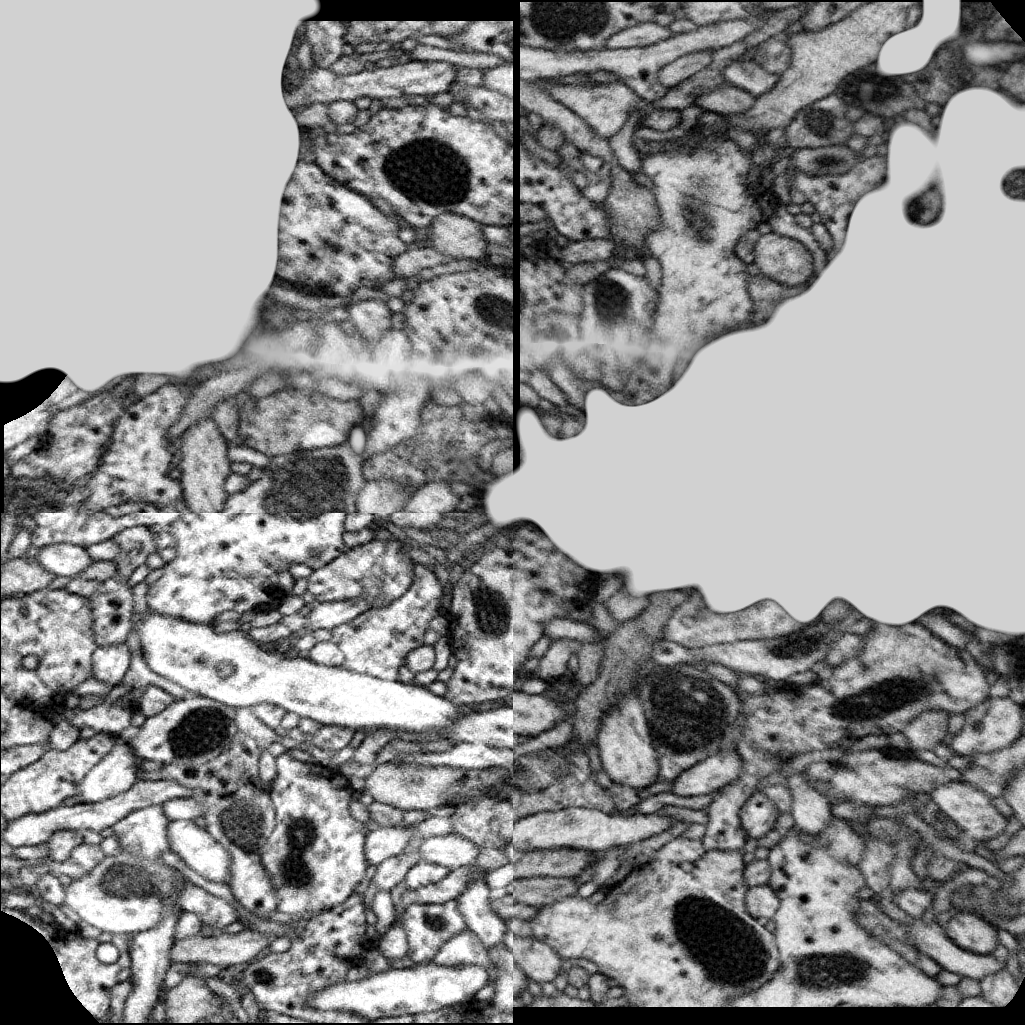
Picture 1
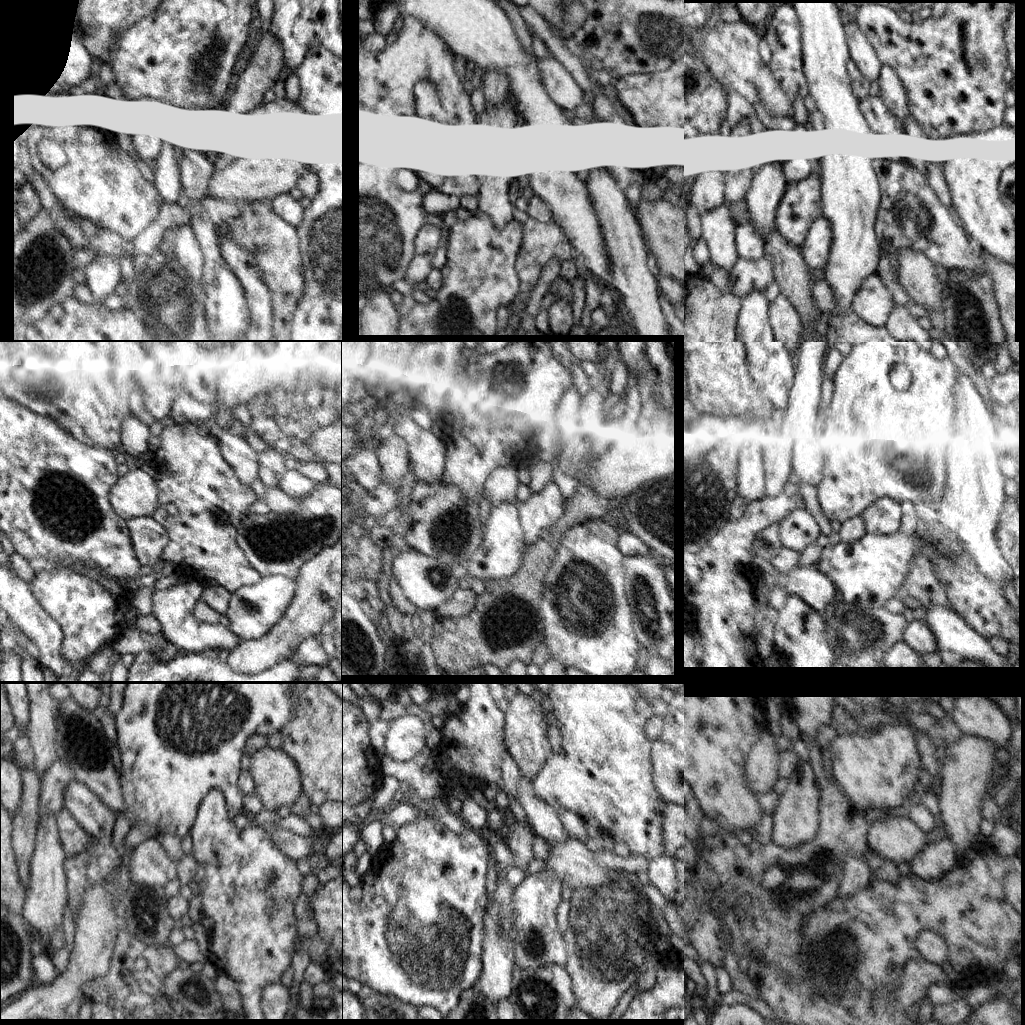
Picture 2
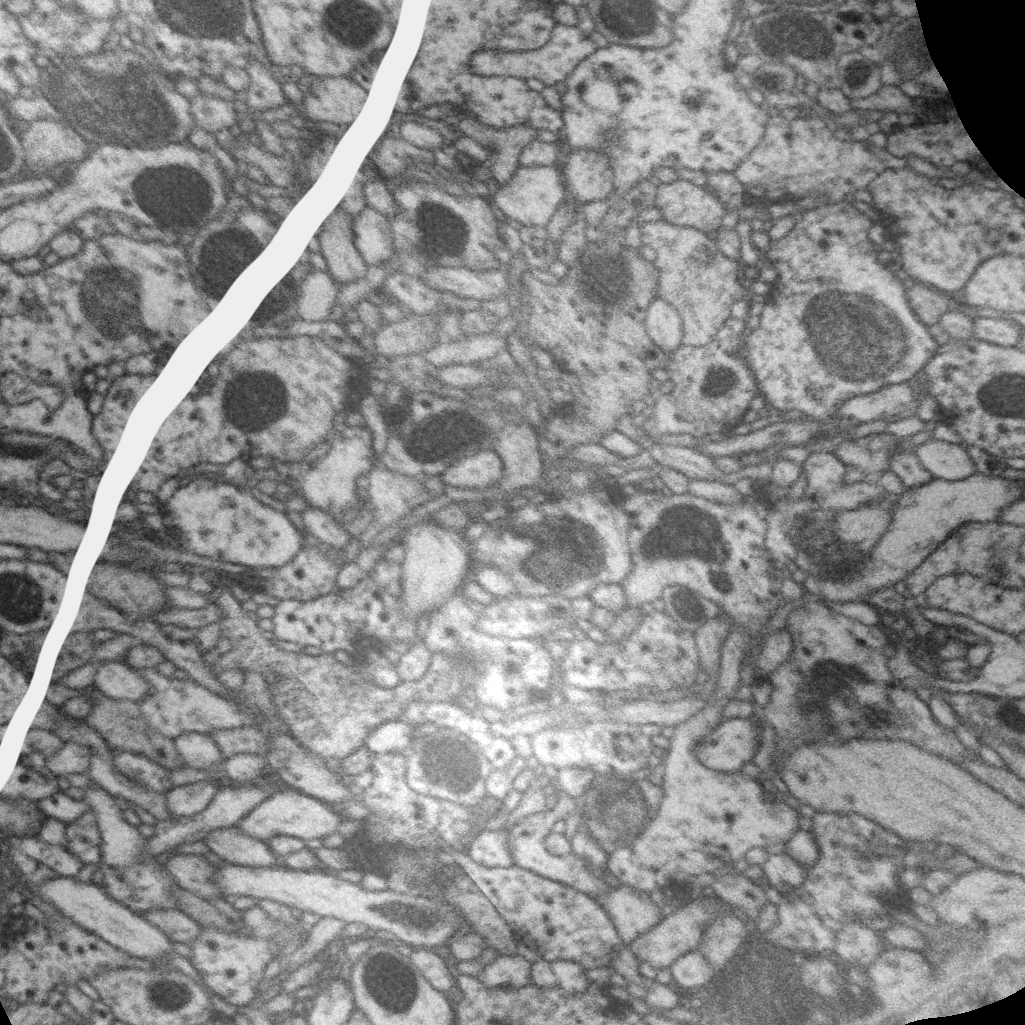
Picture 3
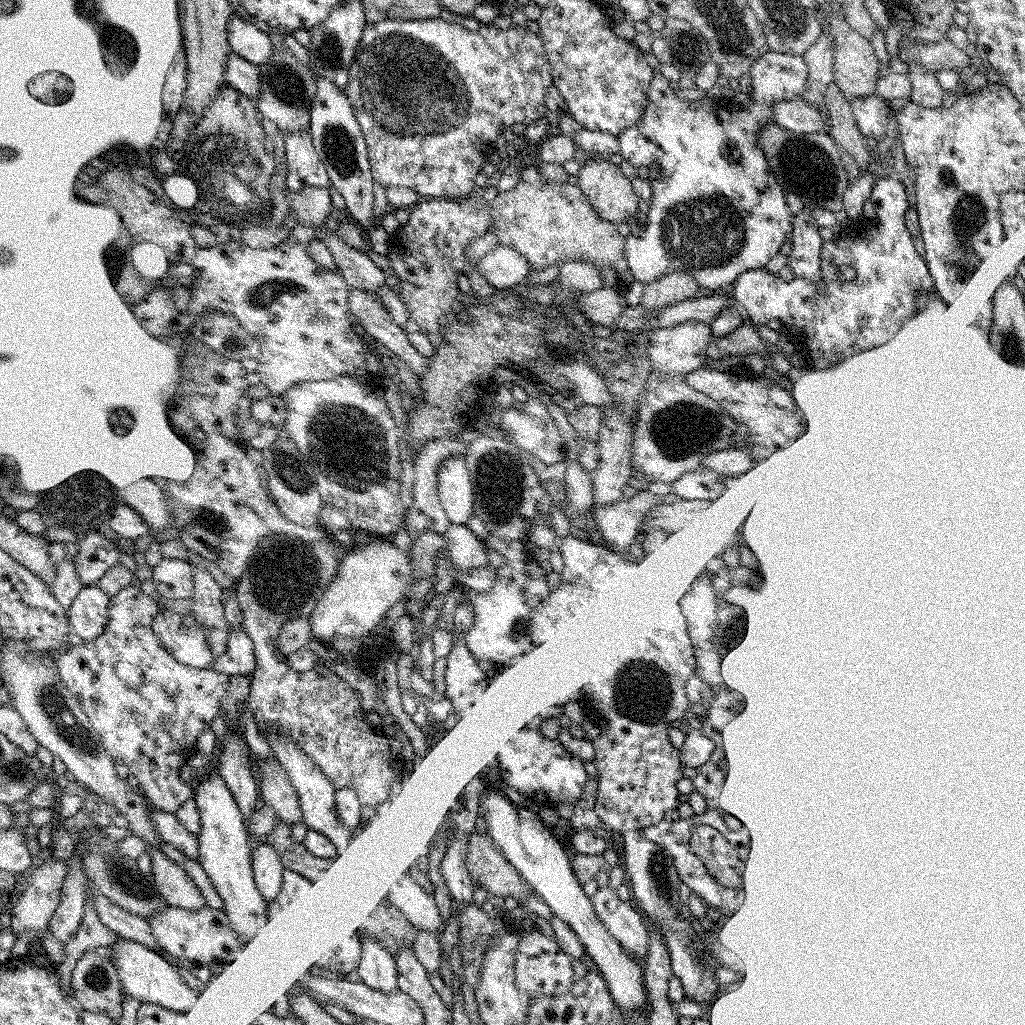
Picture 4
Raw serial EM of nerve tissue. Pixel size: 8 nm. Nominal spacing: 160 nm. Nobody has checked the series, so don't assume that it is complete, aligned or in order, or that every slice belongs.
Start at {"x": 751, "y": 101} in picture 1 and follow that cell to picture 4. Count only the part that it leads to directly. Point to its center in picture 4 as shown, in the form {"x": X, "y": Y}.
{"x": 810, "y": 166}

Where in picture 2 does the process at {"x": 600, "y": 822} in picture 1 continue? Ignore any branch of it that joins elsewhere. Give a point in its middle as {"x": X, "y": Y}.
{"x": 772, "y": 365}

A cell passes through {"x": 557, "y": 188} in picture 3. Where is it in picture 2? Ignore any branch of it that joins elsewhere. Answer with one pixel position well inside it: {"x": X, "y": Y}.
{"x": 255, "y": 610}

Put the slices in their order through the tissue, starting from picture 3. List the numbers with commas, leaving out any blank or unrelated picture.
3, 4, 2, 1

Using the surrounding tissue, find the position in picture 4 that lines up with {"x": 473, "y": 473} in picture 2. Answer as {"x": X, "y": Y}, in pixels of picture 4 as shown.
{"x": 498, "y": 535}

